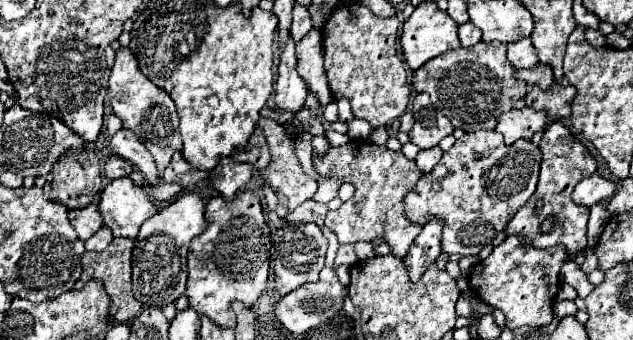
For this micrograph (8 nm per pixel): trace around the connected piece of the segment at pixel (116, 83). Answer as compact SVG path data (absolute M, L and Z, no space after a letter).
M120 46L116 50L114 60L116 62L112 66L112 74L108 80L108 96L110 96L112 110L122 120L124 128L136 132L136 136L142 140L142 144L146 144L146 148L156 158L158 170L162 172L170 164L172 154L182 148L182 140L180 140L180 132L178 132L176 106L174 106L174 102L166 90L158 88L154 82L150 82L140 72L138 60L132 56L128 46Z

